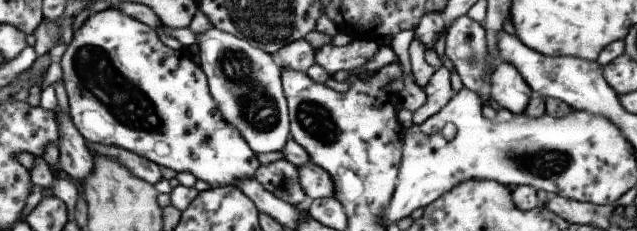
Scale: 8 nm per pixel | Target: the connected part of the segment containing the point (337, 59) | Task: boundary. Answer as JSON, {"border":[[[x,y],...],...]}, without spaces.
{"border":[[[352,41],[346,46],[326,44],[316,49],[315,64],[324,68],[330,76],[338,71],[363,67],[380,50],[376,41]]]}

